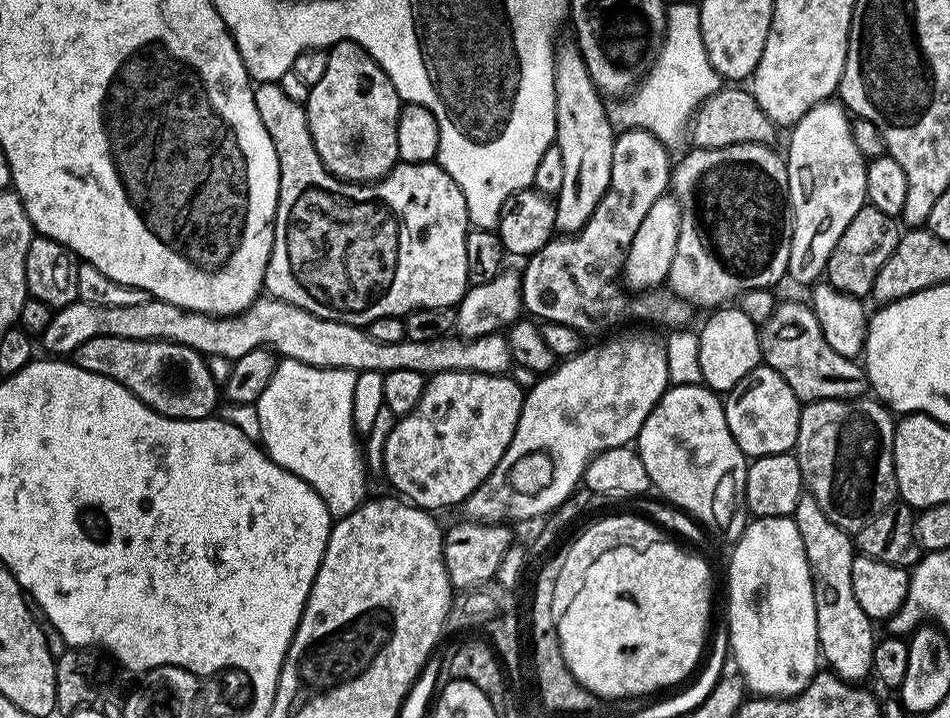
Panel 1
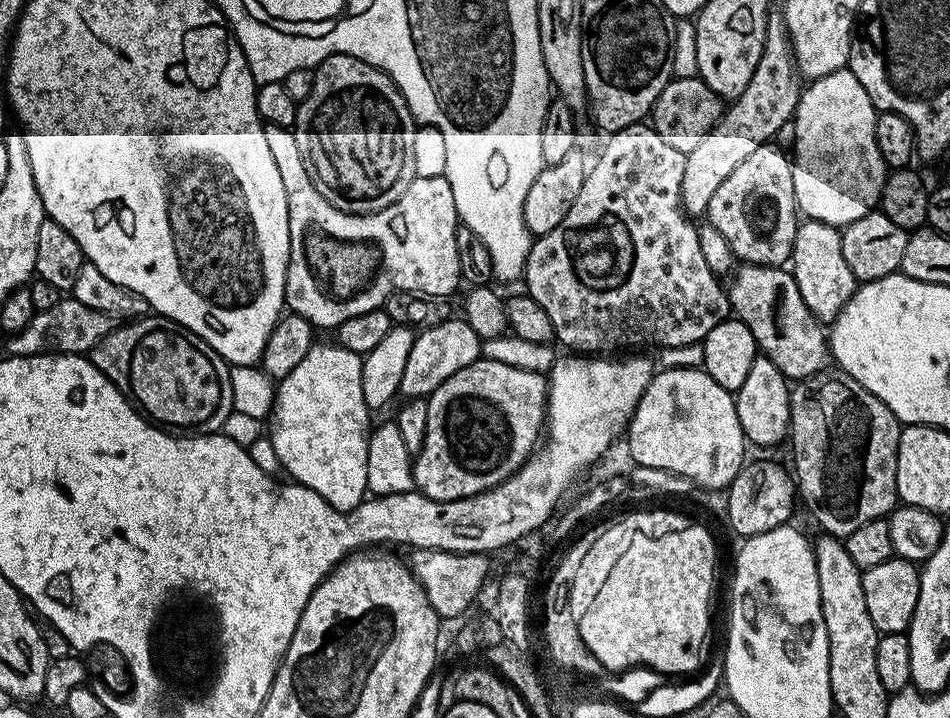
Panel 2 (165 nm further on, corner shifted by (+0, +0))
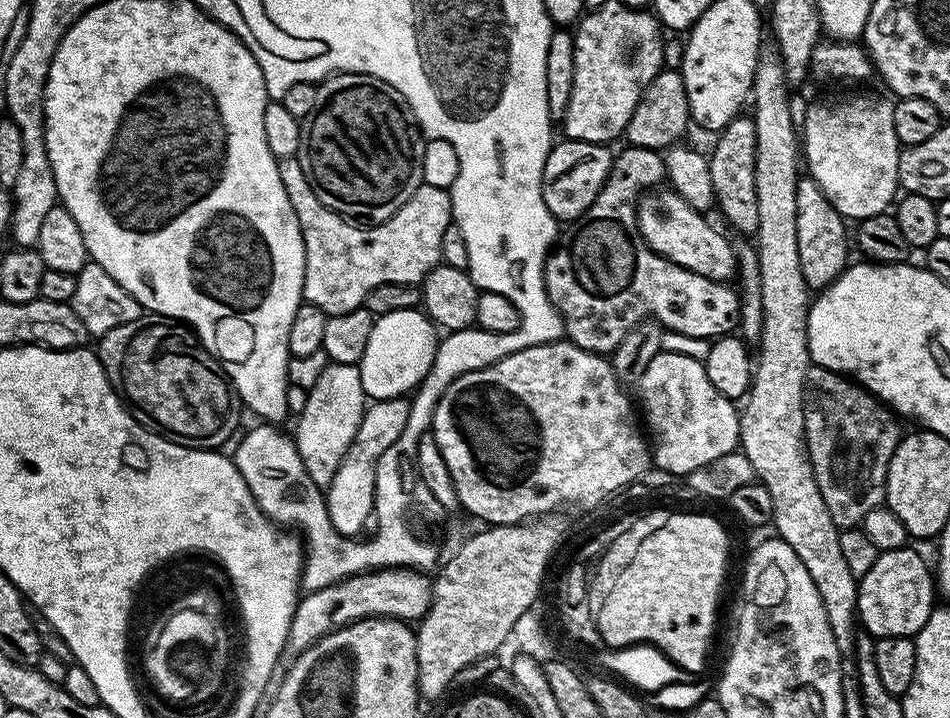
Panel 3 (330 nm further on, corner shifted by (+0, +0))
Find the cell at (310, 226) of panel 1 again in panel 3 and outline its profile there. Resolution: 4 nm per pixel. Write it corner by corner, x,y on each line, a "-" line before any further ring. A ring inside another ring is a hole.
299,159
281,160
279,165
282,186
286,186
286,198
290,198
290,206
294,206
294,214
298,218
304,239
304,300
307,303
318,306
329,316
346,314
361,307
366,294
374,290
374,286
382,286
386,282
423,285
425,278
441,263
442,234
446,234
446,226
453,223
452,193
449,189
421,183
420,188
414,190
412,197
389,220
361,226
351,219
339,216
337,212
331,212
322,203
318,194
314,194
310,182
306,182
306,174
302,174

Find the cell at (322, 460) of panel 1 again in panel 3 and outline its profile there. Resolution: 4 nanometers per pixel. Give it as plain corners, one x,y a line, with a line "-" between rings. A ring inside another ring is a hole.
325,363
325,368
316,376
308,397
304,400
304,409
300,412
300,421
296,424
294,441
297,452
306,471
318,487
327,489
328,484
338,474
338,466
358,434
358,426
364,417
366,397
362,386
362,374
354,364

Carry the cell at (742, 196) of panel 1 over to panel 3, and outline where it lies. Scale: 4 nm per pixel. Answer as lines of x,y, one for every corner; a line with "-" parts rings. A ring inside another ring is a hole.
741,114
725,126
723,132
719,133
716,145
710,151
710,178
714,182
715,203
720,204
720,212
728,219
728,224
734,231
740,232
741,237
751,237
758,230
758,194
754,182
756,170
756,124
751,115

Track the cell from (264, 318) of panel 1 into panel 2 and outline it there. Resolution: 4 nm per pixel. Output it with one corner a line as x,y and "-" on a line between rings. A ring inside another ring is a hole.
61,298
54,310
37,312
21,332
9,335
8,356
35,356
37,354
88,354
105,334
114,327
113,317
90,310
74,298

